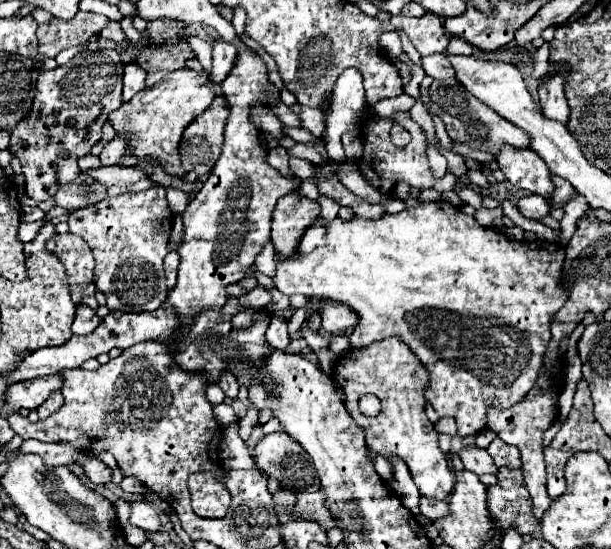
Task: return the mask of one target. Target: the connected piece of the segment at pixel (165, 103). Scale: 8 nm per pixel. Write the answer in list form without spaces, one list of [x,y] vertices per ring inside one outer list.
[[[193,69],[173,71],[153,87],[143,89],[131,101],[123,103],[119,109],[109,113],[107,121],[113,125],[119,137],[129,141],[129,153],[133,157],[141,157],[141,159],[153,157],[161,163],[165,173],[185,179],[187,173],[181,169],[179,141],[187,125],[193,123],[193,119],[197,119],[215,99],[215,93],[207,85],[207,81],[209,75],[205,75],[203,71],[199,73]]]

